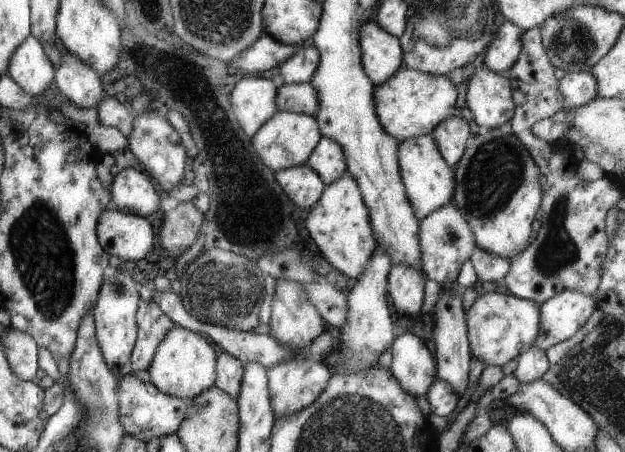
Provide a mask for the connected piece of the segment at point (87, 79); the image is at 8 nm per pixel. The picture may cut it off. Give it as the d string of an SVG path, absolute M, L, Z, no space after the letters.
M67 51L61 56L59 67L54 69L53 77L53 85L76 107L97 109L97 104L105 97L103 79Z

